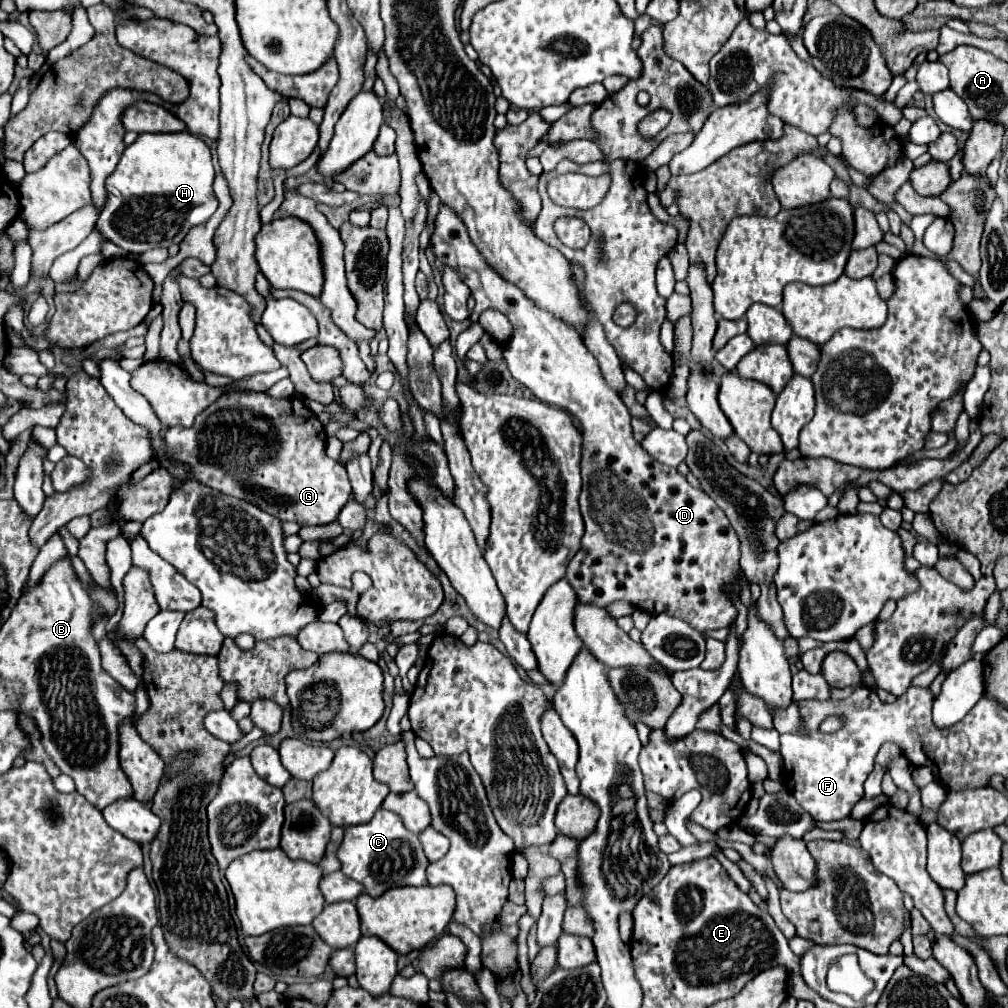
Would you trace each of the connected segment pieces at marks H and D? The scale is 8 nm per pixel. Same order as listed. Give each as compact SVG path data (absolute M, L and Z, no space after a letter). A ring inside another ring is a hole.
M189 132L139 134L137 140L125 148L115 172L105 180L107 202L99 216L97 230L107 242L117 244L129 254L143 254L155 246L167 248L171 244L179 244L193 226L207 222L207 218L217 210L219 200L211 188L213 178L215 170L211 162L211 152L207 144L197 136L191 136Z
M447 204L439 206L435 230L431 234L431 250L441 264L455 270L471 288L471 294L477 302L469 314L471 322L476 323L481 312L487 308L495 308L501 310L515 326L509 348L503 350L513 378L529 388L539 400L569 410L581 424L585 444L581 456L583 490L579 504L585 520L585 534L581 538L579 552L573 556L567 568L567 582L577 592L577 598L601 608L607 608L615 600L627 600L647 614L665 612L669 616L683 618L701 634L715 628L727 628L731 618L737 618L737 610L725 594L723 584L731 582L735 588L739 588L735 578L735 572L739 570L739 538L735 538L735 530L731 530L723 510L719 510L711 496L707 496L701 488L693 488L685 476L677 472L677 468L663 466L645 454L645 450L633 438L631 416L623 400L603 378L599 362L587 350L581 334L551 312L537 308L535 302L523 294L523 290L493 270L471 242L467 226L459 214Z

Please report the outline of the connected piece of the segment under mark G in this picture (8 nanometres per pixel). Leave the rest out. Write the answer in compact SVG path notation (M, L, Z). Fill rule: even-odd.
M227 392L203 410L191 428L167 428L165 446L169 456L191 466L191 472L199 482L233 498L255 502L261 510L279 516L281 522L293 520L299 526L335 522L339 510L351 498L351 484L345 466L331 460L325 452L327 434L323 424L311 408L297 398L271 398L265 392ZM243 416L263 416L265 426L243 424ZM263 432L275 432L277 440L269 440Z

